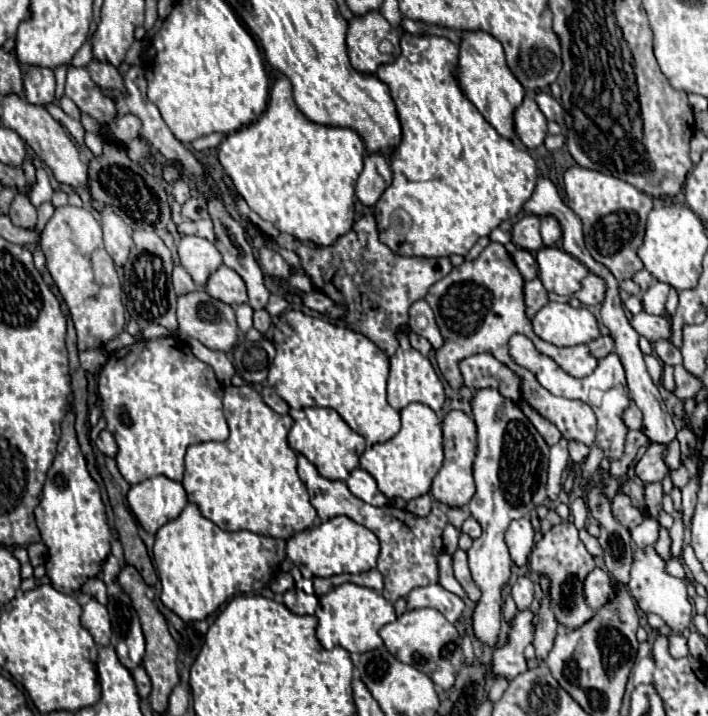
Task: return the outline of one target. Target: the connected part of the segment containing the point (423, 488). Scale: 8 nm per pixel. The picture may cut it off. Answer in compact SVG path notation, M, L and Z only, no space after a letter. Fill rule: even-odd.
M409 403L401 409L401 431L385 441L377 443L363 451L361 467L367 469L387 499L401 497L405 501L421 497L429 493L431 481L441 469L443 463L443 437L441 437L441 421L431 407L423 403Z

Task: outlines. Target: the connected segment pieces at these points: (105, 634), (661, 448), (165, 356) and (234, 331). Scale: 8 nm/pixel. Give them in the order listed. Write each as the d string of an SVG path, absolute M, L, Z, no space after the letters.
M89 599L83 605L81 623L93 635L97 645L109 645L109 639L111 639L111 621L109 621L107 609L99 601Z
M649 441L645 445L645 453L639 457L635 465L635 475L643 483L661 483L669 475L669 465L665 463L667 447L663 443Z
M161 337L153 341L137 341L131 347L119 349L109 355L109 361L99 373L99 397L105 403L107 429L117 441L117 467L127 483L135 485L149 477L165 475L173 481L183 479L183 457L185 449L193 443L203 441L225 441L229 437L229 427L223 415L223 387L217 381L213 369L199 361L187 341L177 337Z
M203 289L179 297L179 301L177 301L177 319L179 319L179 337L181 339L193 337L193 339L199 339L205 347L215 349L215 351L225 351L225 353L231 351L237 343L239 327L237 327L237 321L235 321L233 307L205 295Z

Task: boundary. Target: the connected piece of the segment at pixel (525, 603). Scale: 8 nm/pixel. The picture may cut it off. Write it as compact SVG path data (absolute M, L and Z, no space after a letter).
M517 577L517 581L511 587L511 597L513 597L513 601L515 601L519 611L523 611L523 609L527 609L531 605L533 593L535 593L533 591L533 583L527 577Z

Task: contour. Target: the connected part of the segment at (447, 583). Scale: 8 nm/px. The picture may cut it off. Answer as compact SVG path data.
M441 551L441 555L439 555L439 583L441 583L445 589L449 589L451 593L455 593L455 595L459 595L459 597L467 597L465 591L463 591L463 587L459 585L459 581L453 577L451 557L449 557L445 551Z

